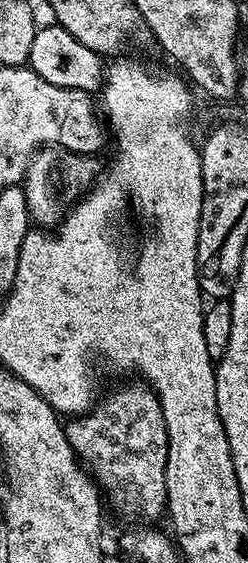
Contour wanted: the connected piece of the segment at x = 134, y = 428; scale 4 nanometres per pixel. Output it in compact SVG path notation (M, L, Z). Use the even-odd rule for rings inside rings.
M144 382L125 384L114 390L110 396L102 395L88 414L70 419L65 424L65 433L71 442L78 461L95 477L104 495L113 503L113 508L121 516L137 522L157 522L166 511L167 482L167 426L163 418L161 403L157 393Z

